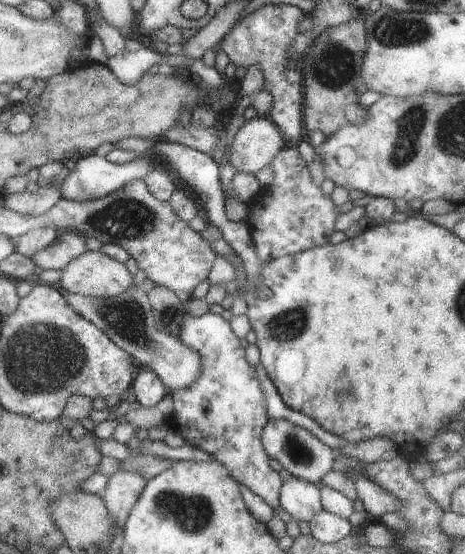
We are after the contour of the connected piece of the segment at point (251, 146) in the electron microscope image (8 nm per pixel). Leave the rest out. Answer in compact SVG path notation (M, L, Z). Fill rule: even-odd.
M265 116L245 120L228 147L227 162L236 172L254 176L283 148L278 128Z

